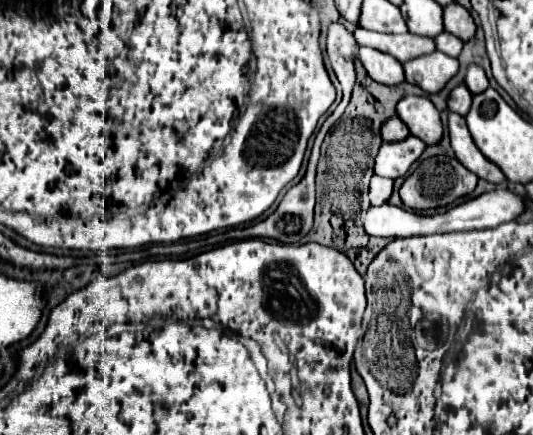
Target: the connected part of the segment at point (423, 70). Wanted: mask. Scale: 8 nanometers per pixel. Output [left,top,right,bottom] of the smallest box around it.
[405,51,459,93]

